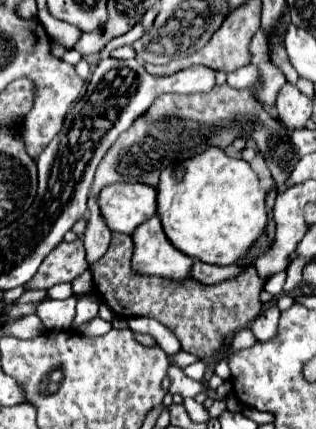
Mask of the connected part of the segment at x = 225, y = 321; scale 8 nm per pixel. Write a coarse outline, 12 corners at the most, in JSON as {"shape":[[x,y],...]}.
{"shape":[[113,233],[91,265],[117,317],[167,325],[197,359],[261,315],[253,265],[201,285],[131,269],[131,235]]}

